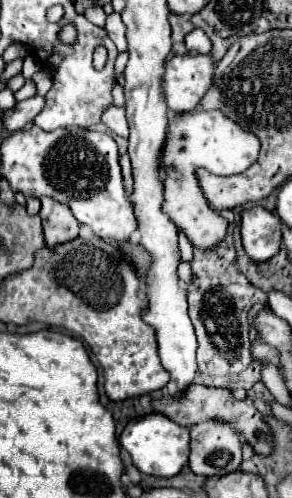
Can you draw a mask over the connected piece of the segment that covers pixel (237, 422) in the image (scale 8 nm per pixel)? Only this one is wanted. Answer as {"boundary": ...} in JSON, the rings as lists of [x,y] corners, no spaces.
{"boundary":[[[190,385],[190,391],[186,389],[184,395],[154,395],[152,401],[154,409],[170,417],[182,427],[192,427],[202,421],[220,421],[230,425],[258,455],[268,457],[274,451],[274,437],[272,431],[264,419],[264,415],[254,407],[252,401],[236,399],[228,389],[216,389],[216,387],[204,387],[204,385]]]}

